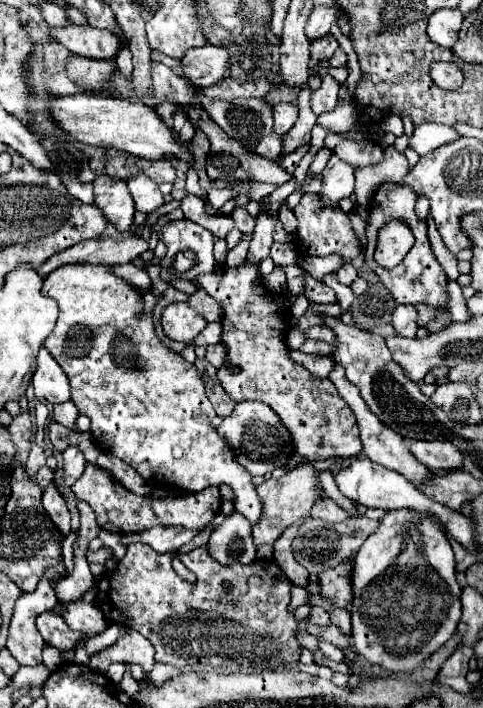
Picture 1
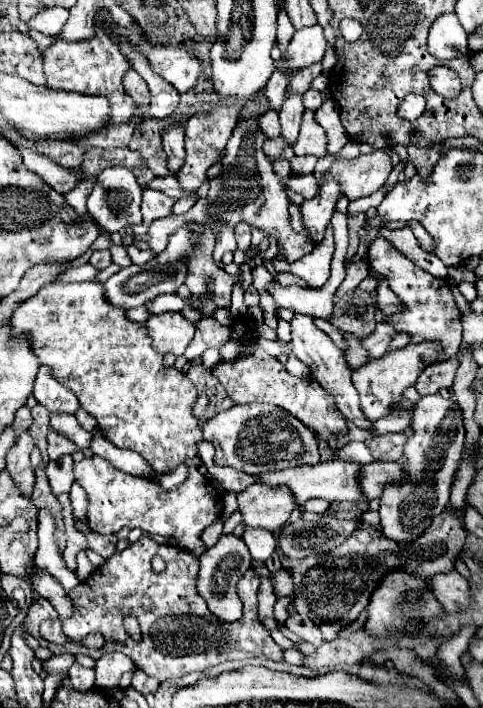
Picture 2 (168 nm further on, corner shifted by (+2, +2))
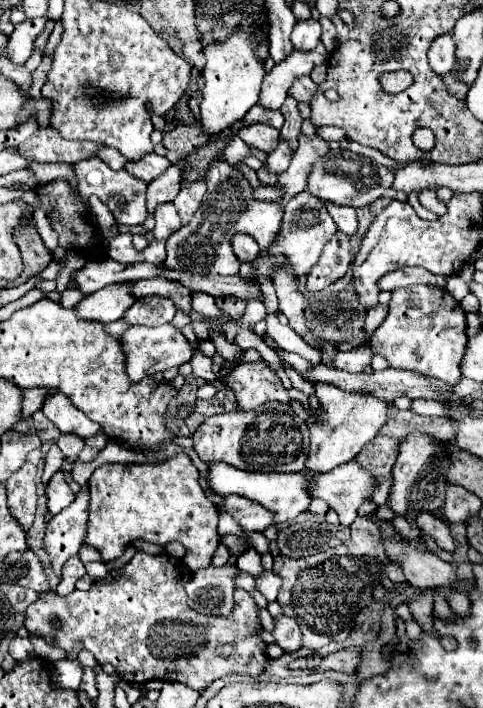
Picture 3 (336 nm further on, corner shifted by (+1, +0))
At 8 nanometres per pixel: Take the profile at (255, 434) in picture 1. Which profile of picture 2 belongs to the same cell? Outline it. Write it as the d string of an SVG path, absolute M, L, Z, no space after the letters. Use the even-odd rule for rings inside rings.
M271 403L233 405L203 425L203 437L215 447L215 465L229 465L243 473L267 473L297 467L301 463L319 463L315 435L299 419Z

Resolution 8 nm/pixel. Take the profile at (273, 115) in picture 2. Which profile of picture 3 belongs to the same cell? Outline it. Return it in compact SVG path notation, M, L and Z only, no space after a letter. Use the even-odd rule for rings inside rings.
M254 123L250 127L244 127L240 129L238 133L248 145L254 145L258 149L262 149L264 153L272 153L278 145L278 135L280 131L270 127L270 125L264 125L264 123Z

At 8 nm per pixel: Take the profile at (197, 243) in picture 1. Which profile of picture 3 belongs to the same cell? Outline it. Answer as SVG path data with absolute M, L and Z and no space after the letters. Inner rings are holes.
M130 283L122 285L108 285L96 293L84 295L78 305L74 307L76 315L84 321L98 321L98 323L112 323L118 321L120 315L134 303L130 295Z

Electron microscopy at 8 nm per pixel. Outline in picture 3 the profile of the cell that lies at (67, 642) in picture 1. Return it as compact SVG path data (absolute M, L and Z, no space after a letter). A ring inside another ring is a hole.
M138 551L128 565L110 571L104 579L92 583L90 591L72 591L66 597L60 597L56 593L40 595L26 609L24 625L30 633L44 635L48 643L52 643L54 637L54 645L60 645L66 651L72 651L72 645L76 641L82 641L84 647L94 653L100 665L104 663L114 665L124 681L136 685L160 679L160 681L178 681L202 692L212 681L232 673L260 675L262 665L266 663L264 655L266 643L256 635L260 621L256 617L256 604L250 593L242 589L235 590L235 606L228 617L200 615L190 607L186 607L184 583L190 579L190 575L192 571L188 571L182 559L170 555L146 555ZM52 621L60 621L60 627L56 629Z

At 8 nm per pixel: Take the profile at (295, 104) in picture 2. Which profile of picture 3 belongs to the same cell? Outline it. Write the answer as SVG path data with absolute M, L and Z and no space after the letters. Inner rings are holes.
M280 143L278 147L276 147L276 151L272 151L270 155L268 155L268 159L266 159L266 169L272 173L272 175L282 175L286 169L288 169L288 165L290 165L290 159L292 159L292 155L290 155L290 151L288 151L288 145L286 143Z

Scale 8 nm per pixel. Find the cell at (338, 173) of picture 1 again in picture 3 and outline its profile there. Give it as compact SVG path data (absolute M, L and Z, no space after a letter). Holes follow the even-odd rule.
M308 191L292 197L286 205L284 205L284 217L282 217L282 227L280 233L270 249L268 257L274 259L266 259L262 253L248 263L250 265L250 273L244 275L244 279L248 281L258 281L258 277L268 277L272 279L274 269L288 265L292 269L294 277L302 277L308 275L308 271L312 269L312 265L316 263L316 259L320 259L320 251L324 247L324 243L328 243L328 239L336 233L336 223L332 221L332 217L326 211L326 205L320 203L320 199L312 199L312 195L308 195Z

